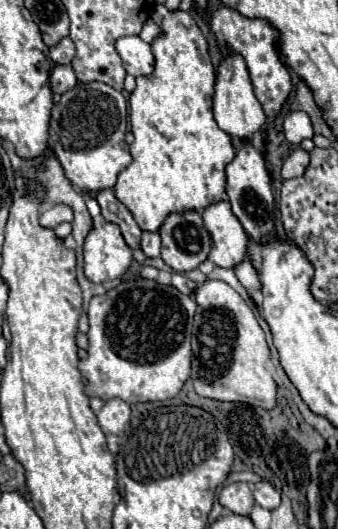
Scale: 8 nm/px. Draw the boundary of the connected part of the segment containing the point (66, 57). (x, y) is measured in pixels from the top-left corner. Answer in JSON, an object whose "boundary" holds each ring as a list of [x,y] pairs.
{"boundary":[[[63,37],[57,45],[51,47],[49,57],[51,57],[57,65],[69,65],[69,63],[73,61],[73,57],[75,57],[75,45],[73,45],[73,41],[71,41],[69,37]]]}

